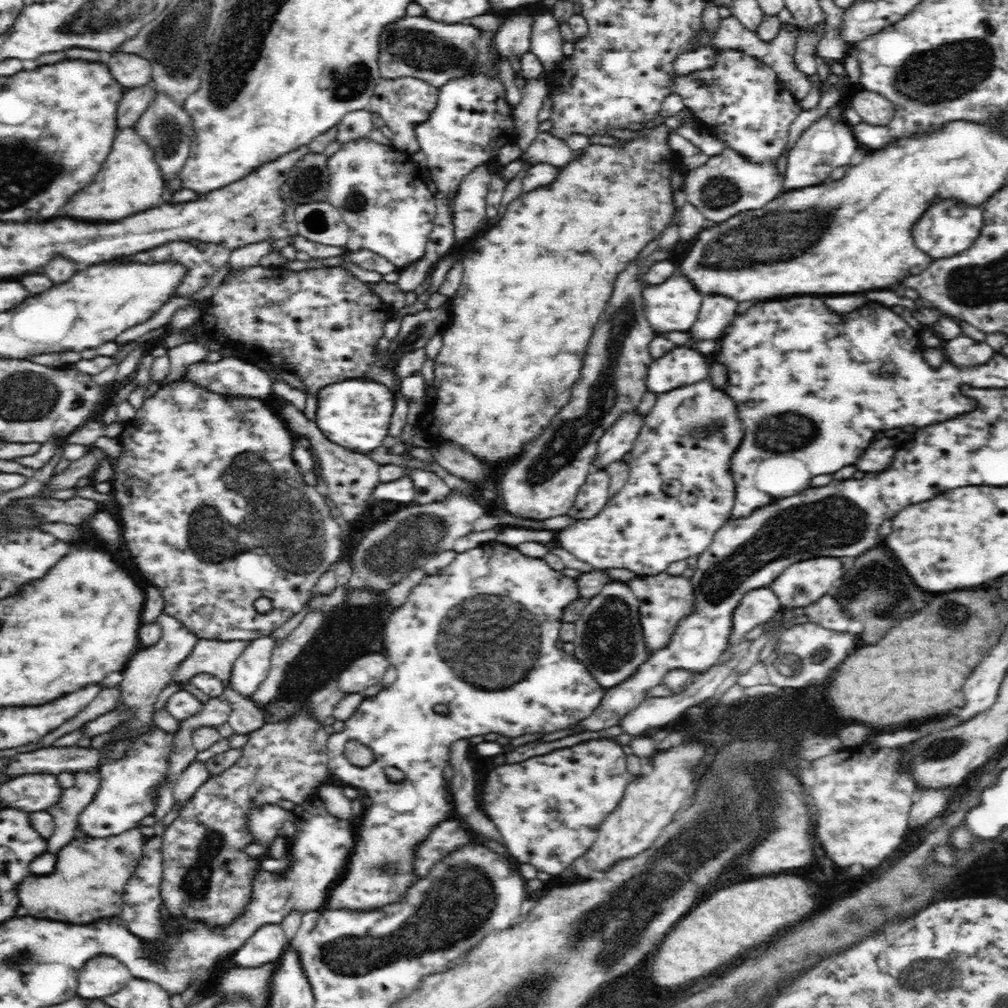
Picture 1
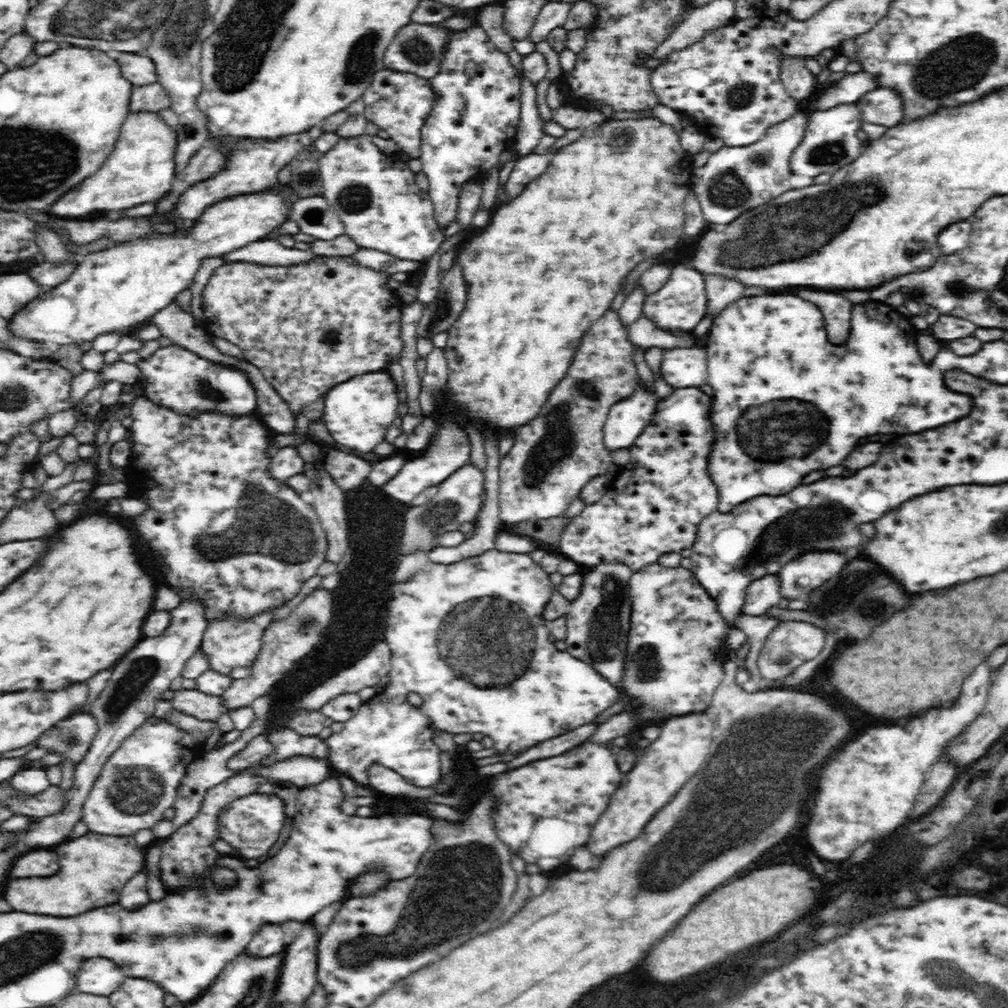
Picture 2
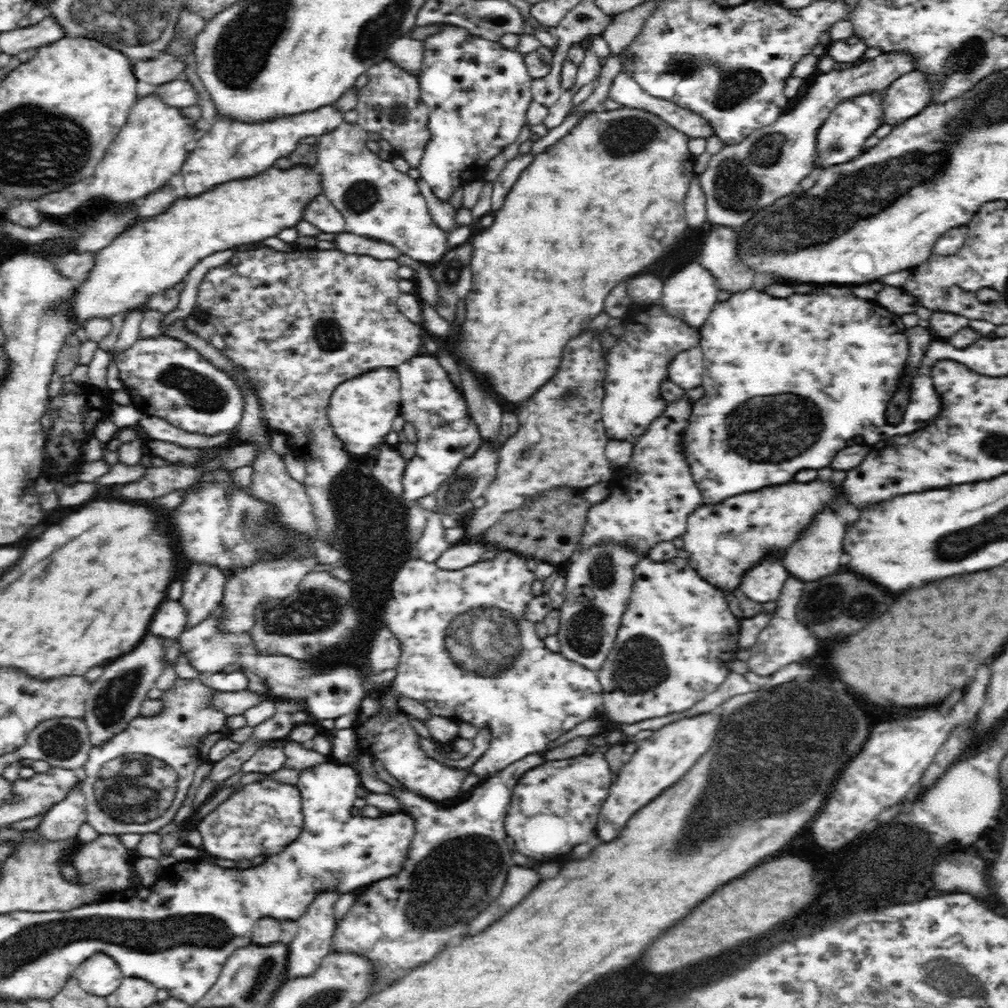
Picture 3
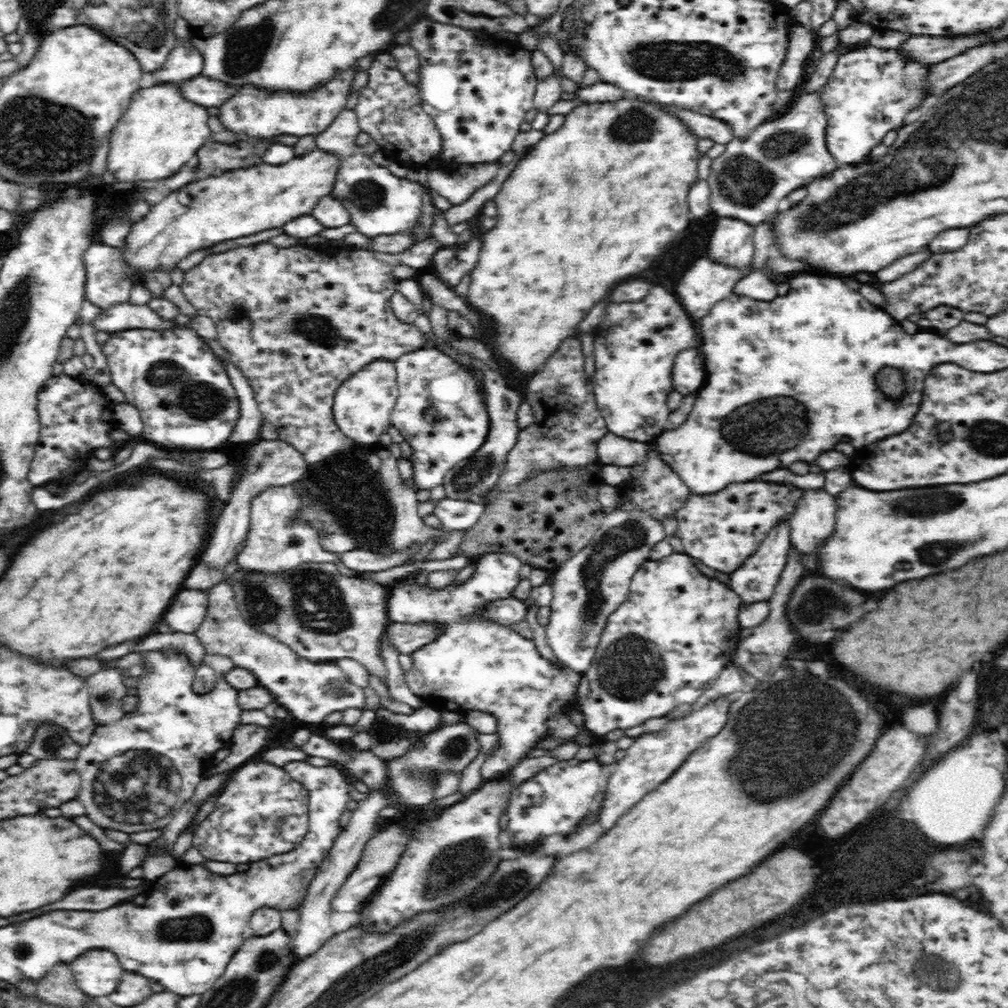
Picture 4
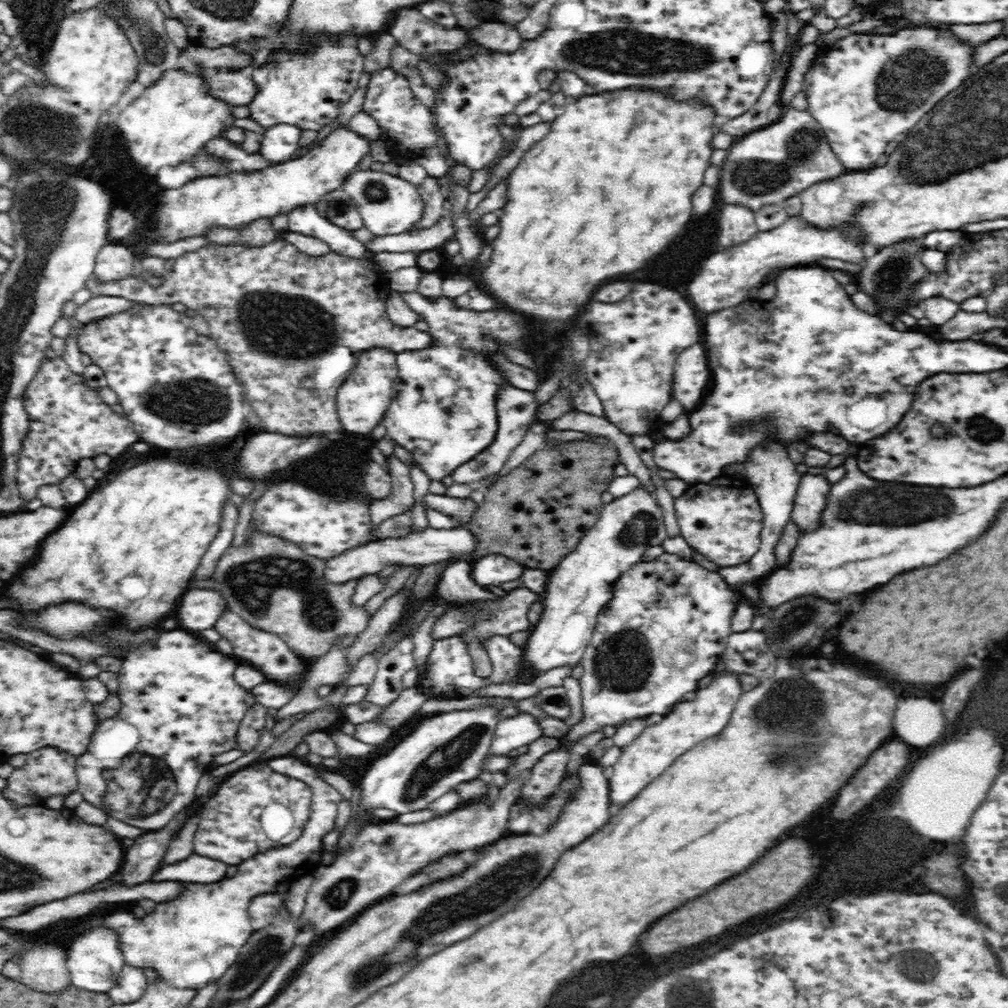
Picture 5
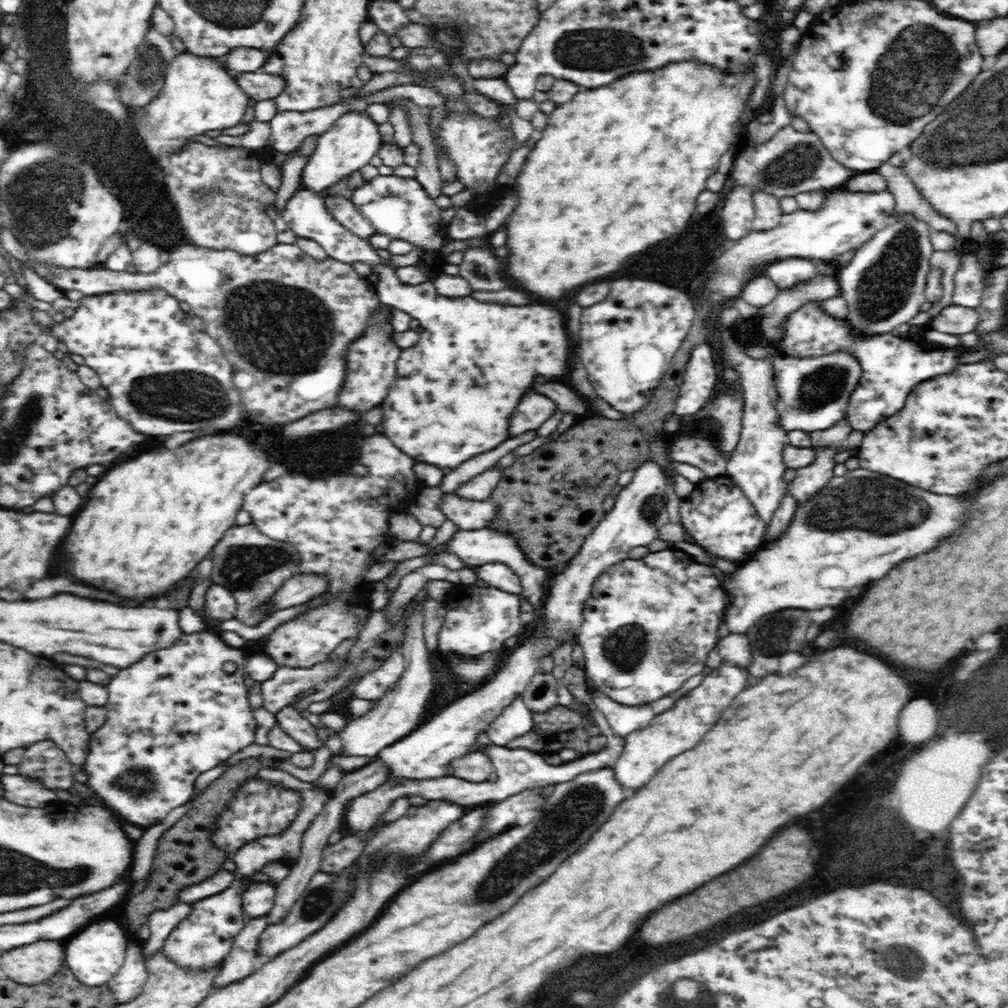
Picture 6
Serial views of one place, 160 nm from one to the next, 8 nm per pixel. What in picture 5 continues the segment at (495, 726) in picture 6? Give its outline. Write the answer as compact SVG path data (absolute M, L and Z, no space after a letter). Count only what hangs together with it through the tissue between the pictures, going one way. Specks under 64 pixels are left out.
M518 710L514 716L500 718L496 725L489 754L502 756L527 746L543 735L541 724L533 714Z

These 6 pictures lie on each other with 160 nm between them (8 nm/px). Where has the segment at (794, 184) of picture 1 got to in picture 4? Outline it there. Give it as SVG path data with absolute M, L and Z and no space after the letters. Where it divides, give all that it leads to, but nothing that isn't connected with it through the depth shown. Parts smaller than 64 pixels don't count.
M868 44L840 52L838 64L827 79L830 96L826 96L828 92L824 90L819 92L827 118L827 148L839 165L862 162L862 158L868 158L872 148L878 146L890 130L904 126L904 116L918 110L932 95L929 94L927 76L934 65L909 58L901 46L886 49Z

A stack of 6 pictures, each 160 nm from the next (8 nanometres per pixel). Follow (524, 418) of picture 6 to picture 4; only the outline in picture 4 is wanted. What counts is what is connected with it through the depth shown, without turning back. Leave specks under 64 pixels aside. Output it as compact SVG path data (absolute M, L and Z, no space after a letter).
M471 360L471 366L478 368L484 376L483 388L486 392L488 415L490 415L490 430L487 432L486 442L483 442L470 458L460 461L445 474L443 484L446 497L454 500L472 500L498 482L506 466L507 454L514 448L515 442L518 442L521 428L518 427L517 413L520 404L525 400L523 392L520 394L520 390L510 390L510 386L502 382L502 376L498 372L488 370L487 366L478 364L478 360Z

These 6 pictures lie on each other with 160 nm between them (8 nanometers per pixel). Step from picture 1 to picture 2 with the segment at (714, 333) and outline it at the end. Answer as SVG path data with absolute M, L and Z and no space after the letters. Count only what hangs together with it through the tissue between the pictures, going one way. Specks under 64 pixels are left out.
M722 275L706 276L705 284L708 314L712 316L720 314L730 302L736 302L738 298L744 296L741 282L722 277Z

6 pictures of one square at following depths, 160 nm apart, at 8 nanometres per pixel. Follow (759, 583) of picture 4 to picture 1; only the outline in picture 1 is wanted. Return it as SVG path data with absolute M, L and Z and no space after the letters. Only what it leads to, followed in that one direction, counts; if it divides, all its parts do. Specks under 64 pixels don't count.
M770 586L750 590L734 611L734 630L730 646L741 643L742 636L753 628L781 615L781 602Z

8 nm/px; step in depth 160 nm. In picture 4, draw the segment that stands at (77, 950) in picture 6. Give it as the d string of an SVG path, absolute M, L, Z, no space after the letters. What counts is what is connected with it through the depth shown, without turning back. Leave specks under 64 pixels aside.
M108 949L86 950L69 964L76 986L93 998L113 993L125 971L119 958Z

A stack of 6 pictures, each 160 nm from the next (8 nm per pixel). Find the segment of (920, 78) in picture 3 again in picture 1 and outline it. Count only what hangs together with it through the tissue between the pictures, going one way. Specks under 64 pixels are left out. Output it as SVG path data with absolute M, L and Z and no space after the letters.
M861 90L851 97L851 107L858 112L862 123L889 126L895 115L895 106L882 94Z

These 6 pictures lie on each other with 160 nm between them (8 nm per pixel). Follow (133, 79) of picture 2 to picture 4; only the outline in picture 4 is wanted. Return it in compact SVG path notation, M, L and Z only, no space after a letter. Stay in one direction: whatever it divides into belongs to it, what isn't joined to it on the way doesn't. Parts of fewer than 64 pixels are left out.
M178 44L167 56L166 62L153 72L159 82L176 82L202 75L203 54L193 44Z

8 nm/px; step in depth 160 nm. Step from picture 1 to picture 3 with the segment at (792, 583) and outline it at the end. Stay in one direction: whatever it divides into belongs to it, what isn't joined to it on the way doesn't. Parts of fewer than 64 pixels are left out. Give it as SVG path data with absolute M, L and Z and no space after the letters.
M822 514L822 518L818 518L818 526L814 526L814 530L801 532L798 534L793 545L789 546L788 554L784 558L784 566L791 577L802 580L802 582L812 582L818 580L822 576L835 574L842 570L840 562L845 560L842 556L842 540L844 540L844 522L836 516L836 514Z

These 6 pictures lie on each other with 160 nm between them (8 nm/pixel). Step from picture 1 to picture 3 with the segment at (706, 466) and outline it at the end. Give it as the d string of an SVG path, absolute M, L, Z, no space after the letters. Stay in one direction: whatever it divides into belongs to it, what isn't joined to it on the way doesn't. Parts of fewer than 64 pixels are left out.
M689 398L669 402L668 406L665 406L666 412L663 412L660 418L654 419L654 422L647 426L646 432L635 440L631 461L625 467L616 469L609 481L610 496L601 503L590 505L587 510L578 548L586 549L589 545L613 541L621 546L633 546L646 556L654 544L668 542L685 534L686 518L689 518L697 506L703 504L702 495L694 483L680 445L682 432L688 426L688 418L692 415L693 403Z

